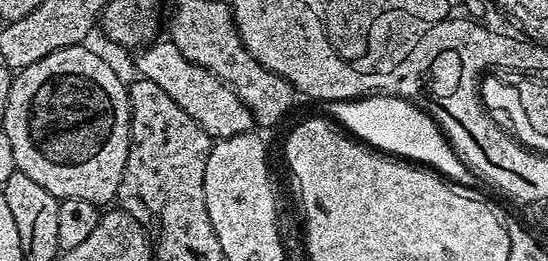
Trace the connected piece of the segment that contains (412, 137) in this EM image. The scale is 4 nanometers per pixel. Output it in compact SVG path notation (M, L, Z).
M385 94L363 96L366 97L325 101L322 106L325 110L323 113L329 119L336 121L349 135L377 151L430 167L445 179L463 188L478 186L480 182L478 174L463 163L460 155L443 134L442 128L425 109L420 108L413 101L400 99L398 96Z

